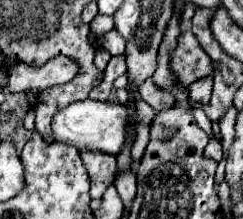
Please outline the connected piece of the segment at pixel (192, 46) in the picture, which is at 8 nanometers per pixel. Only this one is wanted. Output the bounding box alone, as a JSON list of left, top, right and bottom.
[172,31,212,89]

